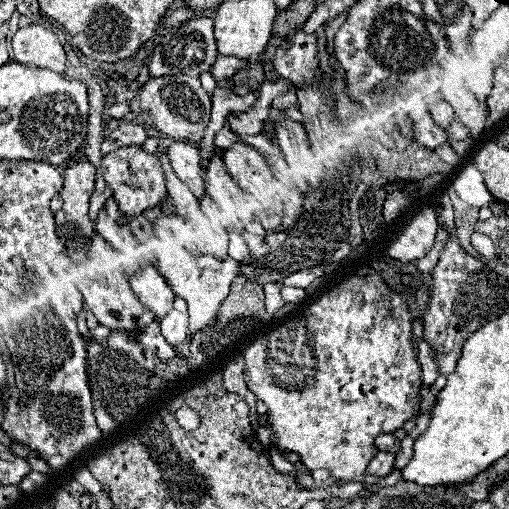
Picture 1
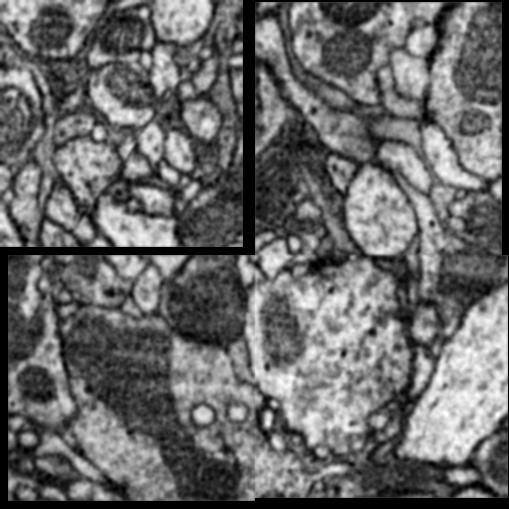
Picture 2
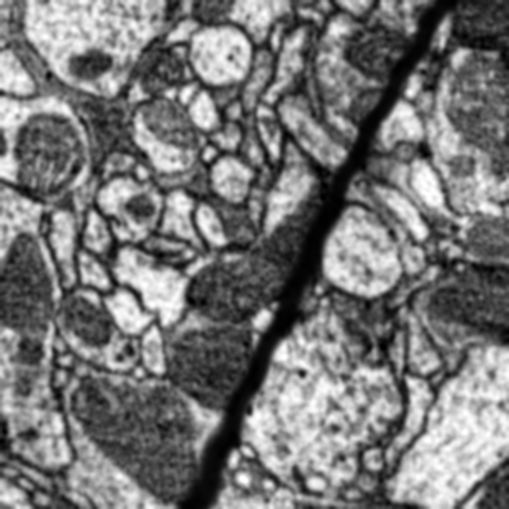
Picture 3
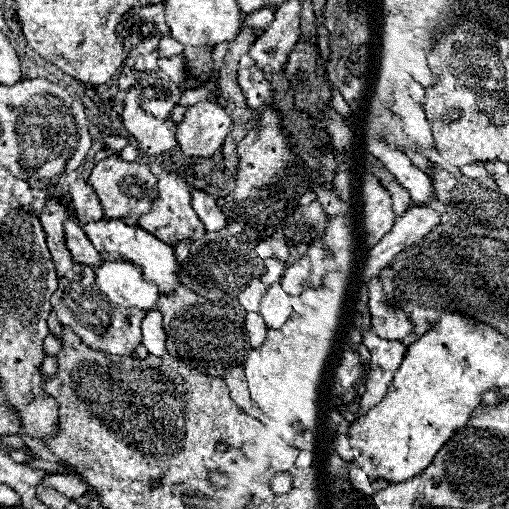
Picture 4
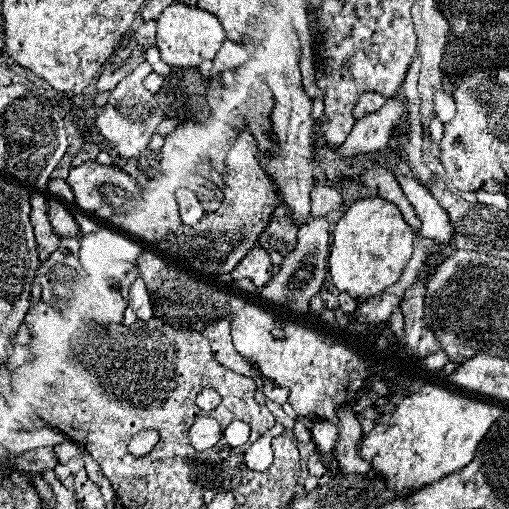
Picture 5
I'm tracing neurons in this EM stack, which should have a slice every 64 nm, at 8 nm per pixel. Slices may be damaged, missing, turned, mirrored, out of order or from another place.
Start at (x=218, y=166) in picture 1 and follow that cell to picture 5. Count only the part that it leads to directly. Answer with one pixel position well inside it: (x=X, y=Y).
(x=191, y=210)

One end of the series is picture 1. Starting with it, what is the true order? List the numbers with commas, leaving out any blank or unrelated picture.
1, 2, 3, 4, 5

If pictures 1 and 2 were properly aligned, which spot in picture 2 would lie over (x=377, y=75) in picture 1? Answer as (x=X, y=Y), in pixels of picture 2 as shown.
(x=333, y=32)

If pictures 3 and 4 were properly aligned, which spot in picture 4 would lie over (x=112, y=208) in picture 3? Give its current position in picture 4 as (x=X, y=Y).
(x=104, y=189)

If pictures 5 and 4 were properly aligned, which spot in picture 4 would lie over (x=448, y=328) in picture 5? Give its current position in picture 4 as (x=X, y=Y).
(x=419, y=300)

